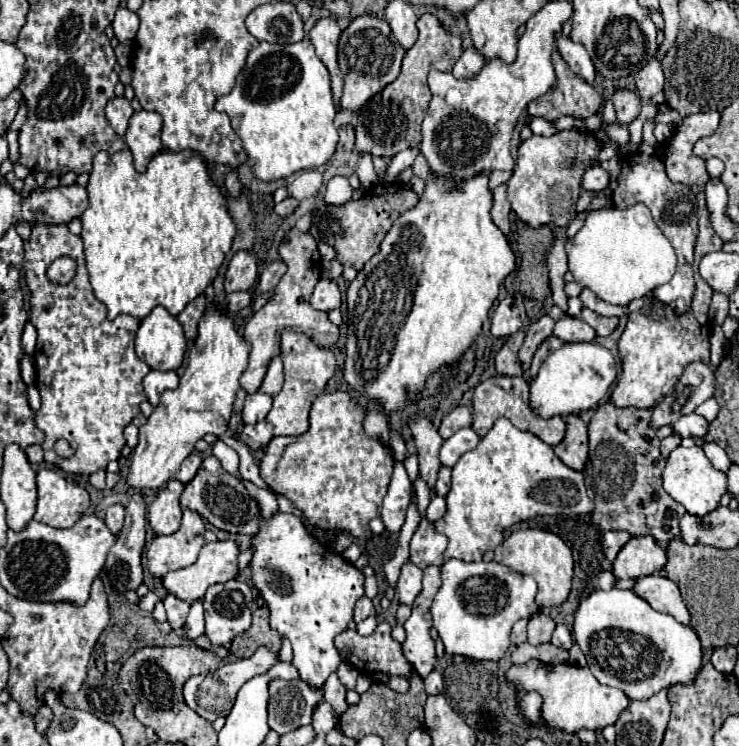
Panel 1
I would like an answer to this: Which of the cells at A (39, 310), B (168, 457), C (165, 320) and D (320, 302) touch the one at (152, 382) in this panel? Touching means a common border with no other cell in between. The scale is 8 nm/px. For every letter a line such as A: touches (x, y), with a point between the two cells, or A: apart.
A: touches (142, 385)
B: touches (167, 389)
C: touches (162, 370)
D: apart

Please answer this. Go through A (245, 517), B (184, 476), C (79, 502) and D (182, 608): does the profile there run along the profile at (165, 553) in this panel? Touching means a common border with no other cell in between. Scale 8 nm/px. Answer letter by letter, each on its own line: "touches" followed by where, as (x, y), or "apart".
A: touches (194, 511)
B: apart
C: apart
D: apart

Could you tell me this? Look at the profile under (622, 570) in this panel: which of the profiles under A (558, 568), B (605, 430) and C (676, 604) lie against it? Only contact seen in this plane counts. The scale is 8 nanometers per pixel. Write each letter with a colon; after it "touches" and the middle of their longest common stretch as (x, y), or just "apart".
A: apart
B: touches (647, 534)
C: touches (646, 575)

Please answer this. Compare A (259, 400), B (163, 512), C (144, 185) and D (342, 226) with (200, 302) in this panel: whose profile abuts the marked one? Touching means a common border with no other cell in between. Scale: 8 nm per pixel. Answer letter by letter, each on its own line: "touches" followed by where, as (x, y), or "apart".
A: apart
B: apart
C: touches (190, 301)
D: apart

